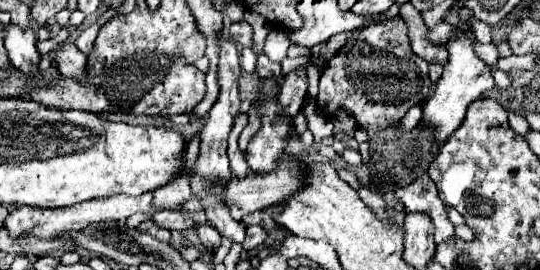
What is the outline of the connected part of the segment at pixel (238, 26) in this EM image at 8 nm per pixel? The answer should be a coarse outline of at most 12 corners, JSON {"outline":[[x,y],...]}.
{"outline":[[244,20],[230,26],[230,38],[252,46],[252,28]]}

